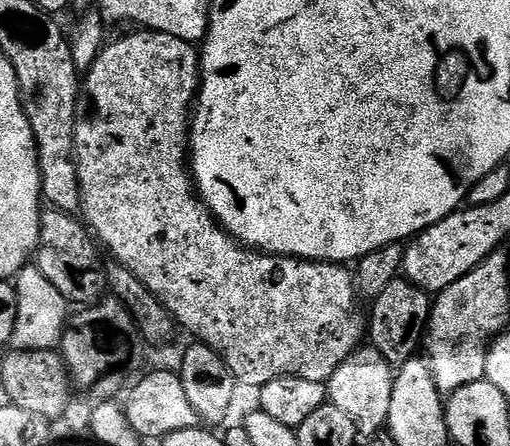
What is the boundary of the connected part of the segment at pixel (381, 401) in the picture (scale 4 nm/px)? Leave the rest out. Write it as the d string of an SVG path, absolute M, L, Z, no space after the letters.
M358 348L357 352L351 354L329 376L327 382L328 400L335 407L339 407L339 411L347 411L347 415L351 415L362 430L384 430L389 424L394 376L394 366L389 364L389 360L378 349Z

